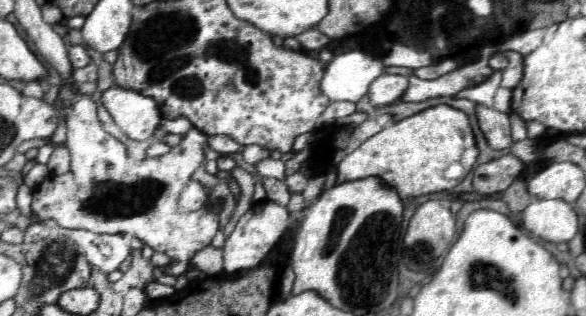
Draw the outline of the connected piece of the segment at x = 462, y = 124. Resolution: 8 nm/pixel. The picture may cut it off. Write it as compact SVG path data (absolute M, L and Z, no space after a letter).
M437 104L409 118L403 118L365 140L355 152L339 162L337 180L345 182L367 176L381 176L399 192L401 200L405 200L455 188L473 168L477 156L479 150L469 116L449 104Z

